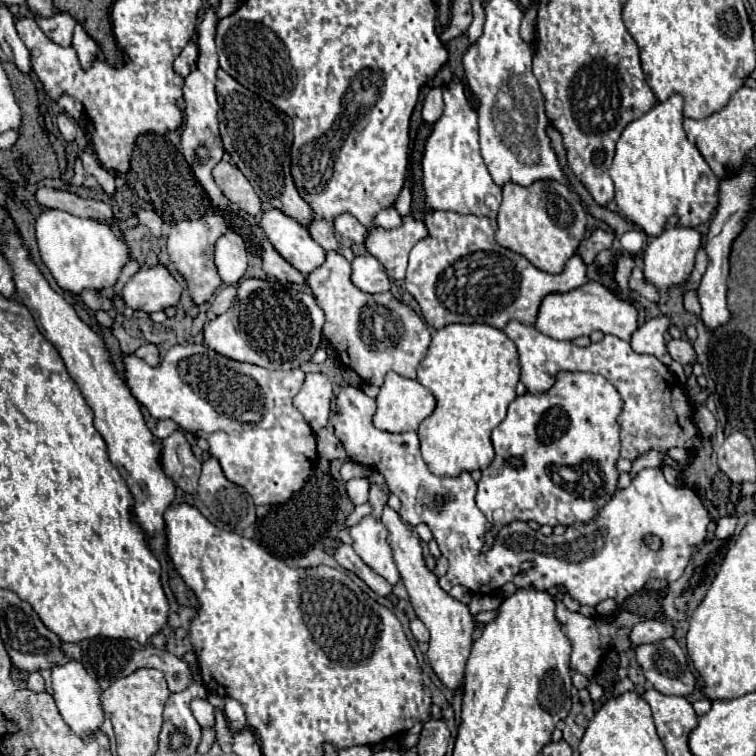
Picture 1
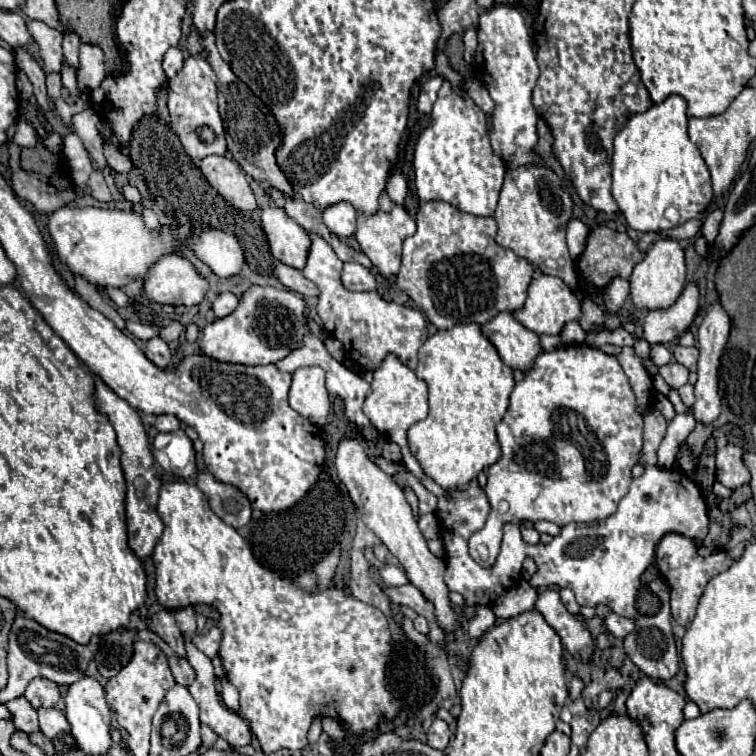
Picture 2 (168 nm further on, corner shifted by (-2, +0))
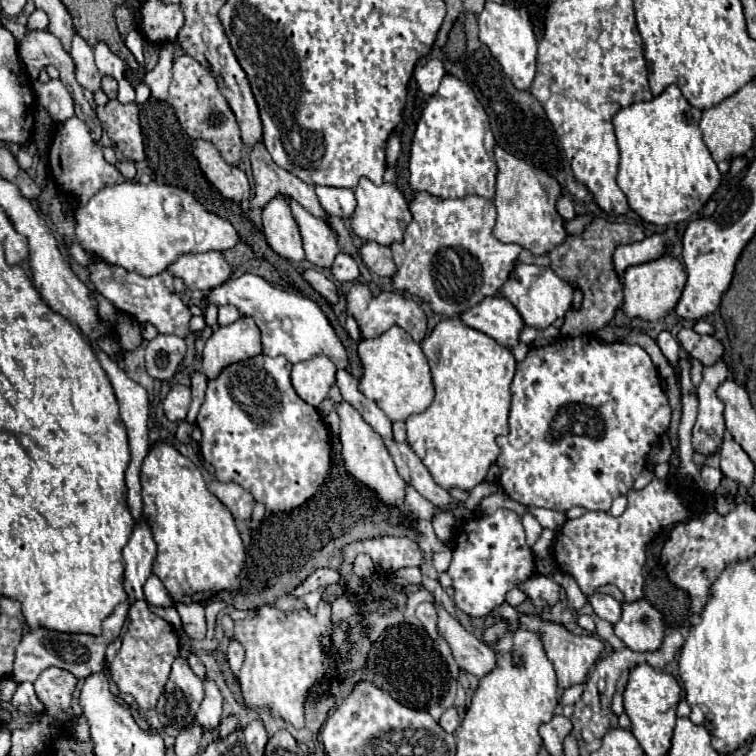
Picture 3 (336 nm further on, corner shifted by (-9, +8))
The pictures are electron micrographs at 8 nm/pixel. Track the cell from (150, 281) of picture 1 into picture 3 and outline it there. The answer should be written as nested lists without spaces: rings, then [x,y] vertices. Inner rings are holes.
[[[221,252],[203,254],[183,254],[171,266],[169,272],[179,276],[191,290],[211,290],[231,278],[231,264]]]

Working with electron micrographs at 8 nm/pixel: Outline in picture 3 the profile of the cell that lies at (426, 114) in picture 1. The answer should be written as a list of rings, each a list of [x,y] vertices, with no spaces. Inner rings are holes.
[[[427,60],[427,64],[415,68],[413,76],[415,76],[419,88],[431,96],[433,92],[437,92],[441,78],[445,76],[445,70],[443,70],[443,64],[439,60]]]

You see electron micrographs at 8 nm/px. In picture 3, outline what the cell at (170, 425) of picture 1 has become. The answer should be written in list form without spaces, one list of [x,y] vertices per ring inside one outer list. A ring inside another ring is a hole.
[[[181,384],[173,386],[171,392],[167,394],[167,398],[163,400],[165,416],[167,416],[171,422],[181,422],[181,420],[185,420],[189,406],[191,406],[191,390],[189,390],[189,386],[181,386]]]

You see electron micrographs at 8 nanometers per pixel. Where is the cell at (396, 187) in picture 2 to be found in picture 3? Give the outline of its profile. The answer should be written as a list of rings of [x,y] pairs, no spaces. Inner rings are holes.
[[[393,132],[393,134],[389,136],[389,140],[387,140],[387,164],[395,166],[395,162],[397,162],[397,156],[399,156],[399,152],[401,152],[401,142],[399,142],[397,134]]]

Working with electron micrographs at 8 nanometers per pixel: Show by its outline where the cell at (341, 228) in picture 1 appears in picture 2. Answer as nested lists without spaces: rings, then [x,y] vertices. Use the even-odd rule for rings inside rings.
[[[346,202],[332,204],[332,206],[324,208],[322,216],[324,216],[324,224],[330,228],[332,234],[336,234],[340,238],[348,238],[354,234],[356,210],[352,204],[346,204]]]

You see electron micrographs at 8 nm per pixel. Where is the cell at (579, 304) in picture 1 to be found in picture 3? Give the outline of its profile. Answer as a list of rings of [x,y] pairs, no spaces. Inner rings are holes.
[[[517,264],[509,280],[501,286],[499,296],[507,298],[517,308],[525,326],[543,330],[551,326],[555,318],[563,318],[563,314],[569,310],[573,302],[573,288],[569,282],[561,280],[551,268],[543,268],[535,264]]]

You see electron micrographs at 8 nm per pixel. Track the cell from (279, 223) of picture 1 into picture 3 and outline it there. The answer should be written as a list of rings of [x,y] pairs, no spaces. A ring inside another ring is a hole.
[[[273,198],[271,202],[267,202],[261,220],[263,220],[263,234],[269,246],[279,256],[293,262],[305,260],[299,228],[289,212],[289,204],[283,198]]]

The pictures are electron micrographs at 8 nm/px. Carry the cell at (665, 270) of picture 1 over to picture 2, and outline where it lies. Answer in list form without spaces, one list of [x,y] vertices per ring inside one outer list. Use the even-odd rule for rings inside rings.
[[[660,238],[652,244],[652,248],[646,252],[644,260],[640,264],[636,264],[636,268],[632,272],[632,278],[630,278],[632,304],[636,308],[648,308],[648,310],[668,308],[682,294],[684,284],[686,284],[686,252],[684,252],[684,246],[672,238]]]

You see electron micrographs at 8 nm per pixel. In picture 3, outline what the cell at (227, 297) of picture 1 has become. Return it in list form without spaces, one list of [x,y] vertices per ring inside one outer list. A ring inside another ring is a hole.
[[[221,306],[219,308],[219,318],[217,318],[217,324],[219,326],[227,326],[227,324],[233,324],[235,320],[239,318],[239,310],[235,306]]]

